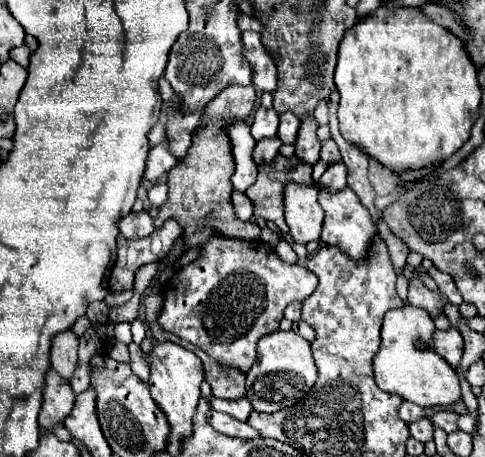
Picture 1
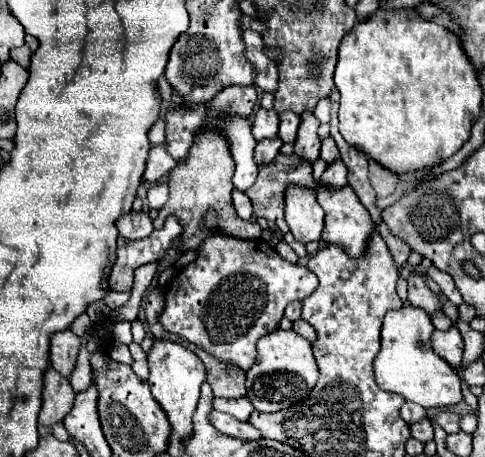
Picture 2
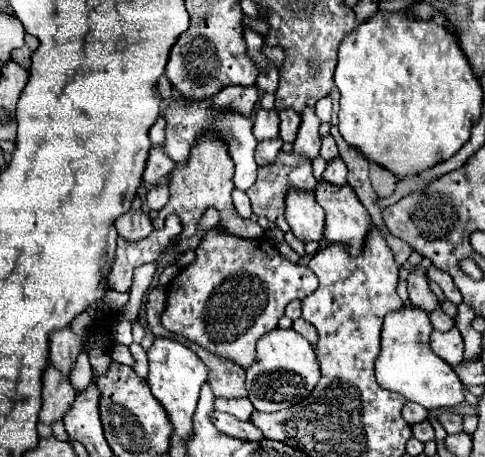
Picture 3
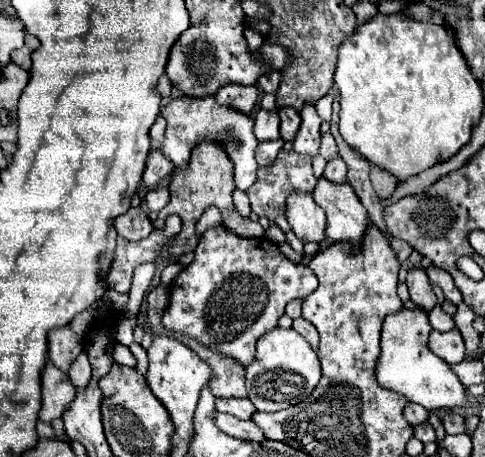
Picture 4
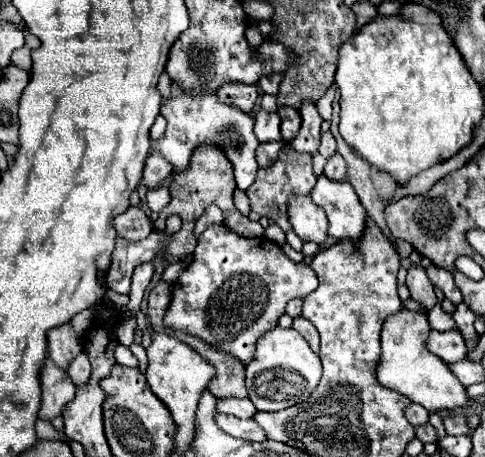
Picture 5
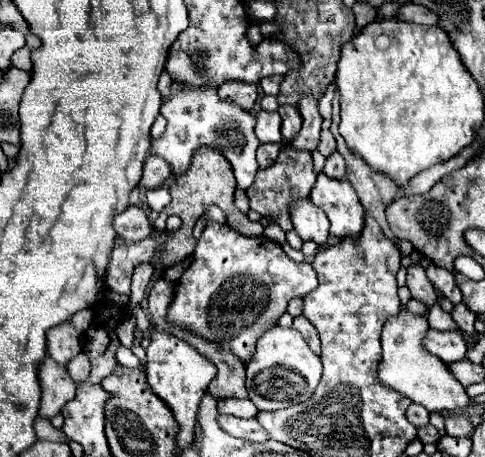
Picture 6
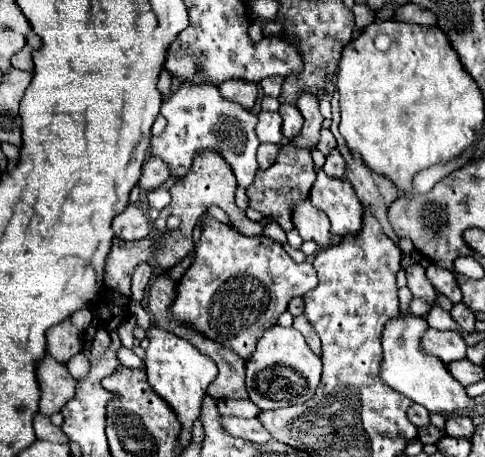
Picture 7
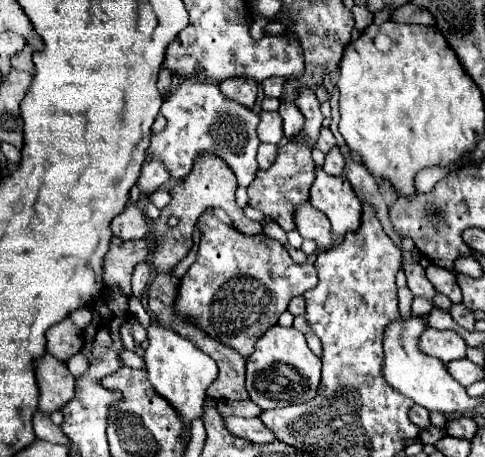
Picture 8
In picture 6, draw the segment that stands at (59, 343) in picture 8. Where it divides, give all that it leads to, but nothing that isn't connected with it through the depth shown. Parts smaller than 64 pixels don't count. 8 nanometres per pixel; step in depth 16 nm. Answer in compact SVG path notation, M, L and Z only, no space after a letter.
M70 322L50 328L46 334L46 340L48 340L48 356L54 358L56 364L62 368L66 368L68 362L76 354L80 354L84 348L82 336L74 330L74 326Z

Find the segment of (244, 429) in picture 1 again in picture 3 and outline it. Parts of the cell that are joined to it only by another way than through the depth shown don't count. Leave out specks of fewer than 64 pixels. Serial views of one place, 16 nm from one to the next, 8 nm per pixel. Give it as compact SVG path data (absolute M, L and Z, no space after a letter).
M212 412L212 424L216 424L216 428L228 436L240 438L240 440L262 440L262 432L252 424L252 422L242 422L230 414L222 414L222 412Z

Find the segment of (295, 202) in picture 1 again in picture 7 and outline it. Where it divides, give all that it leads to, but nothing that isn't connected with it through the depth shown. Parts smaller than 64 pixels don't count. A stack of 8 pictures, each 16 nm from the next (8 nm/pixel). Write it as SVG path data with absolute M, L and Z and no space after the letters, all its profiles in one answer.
M310 198L300 200L292 206L292 222L302 240L314 240L320 248L326 248L330 244L330 222L320 212L320 208L310 202Z

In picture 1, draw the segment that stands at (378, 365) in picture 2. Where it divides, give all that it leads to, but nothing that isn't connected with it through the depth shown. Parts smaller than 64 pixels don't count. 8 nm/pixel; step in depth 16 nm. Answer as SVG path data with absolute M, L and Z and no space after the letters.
M404 304L386 312L382 324L382 344L374 356L374 378L384 392L398 394L400 398L422 408L448 406L460 400L460 384L456 372L432 348L434 330L434 320L428 312L424 312L424 308Z

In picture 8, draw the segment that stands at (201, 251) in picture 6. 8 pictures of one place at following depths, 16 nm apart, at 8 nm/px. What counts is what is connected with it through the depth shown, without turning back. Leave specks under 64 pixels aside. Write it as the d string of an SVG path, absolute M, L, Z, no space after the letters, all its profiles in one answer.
M210 210L200 216L198 228L202 234L198 256L180 278L174 314L248 358L258 338L286 312L288 302L318 284L316 268L310 262L296 264L280 242L264 234L244 236L236 232L216 220Z

